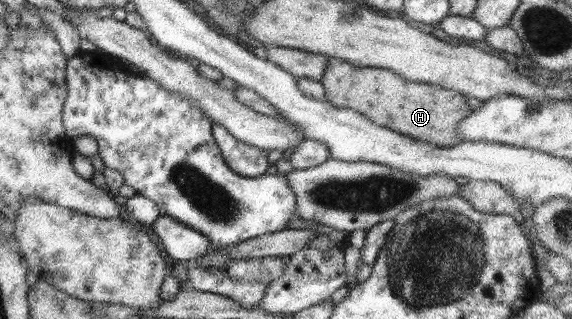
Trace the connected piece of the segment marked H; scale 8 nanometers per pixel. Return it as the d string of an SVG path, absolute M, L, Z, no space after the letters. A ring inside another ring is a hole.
M328 58L324 74L318 82L324 88L324 99L331 106L350 108L363 114L376 126L440 148L450 148L460 142L456 123L472 112L465 103L465 96L455 91L404 80L382 68L354 67L334 58Z

